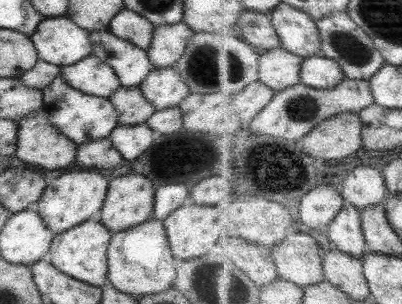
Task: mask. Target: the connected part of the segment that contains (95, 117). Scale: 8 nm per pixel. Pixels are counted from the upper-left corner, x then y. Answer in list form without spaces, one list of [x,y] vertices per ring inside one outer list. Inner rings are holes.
[[[57,75],[41,89],[41,92],[43,93],[43,109],[47,113],[49,124],[76,145],[104,139],[118,125],[116,110],[107,98],[80,93],[77,89],[66,85],[61,75]]]

